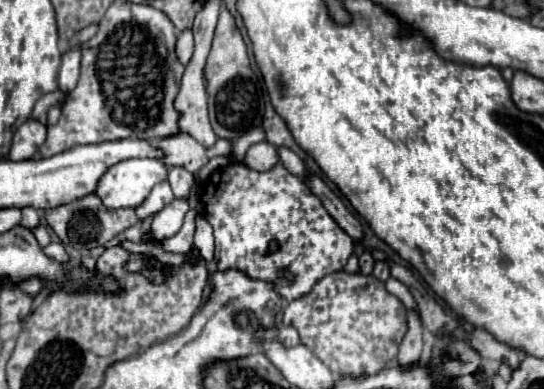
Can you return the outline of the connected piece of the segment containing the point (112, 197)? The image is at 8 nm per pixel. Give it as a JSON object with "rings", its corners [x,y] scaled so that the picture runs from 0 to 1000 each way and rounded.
{"rings":[[[232,409],[188,450],[176,501],[202,537],[254,532],[283,476],[309,460],[309,429],[290,409]]]}

